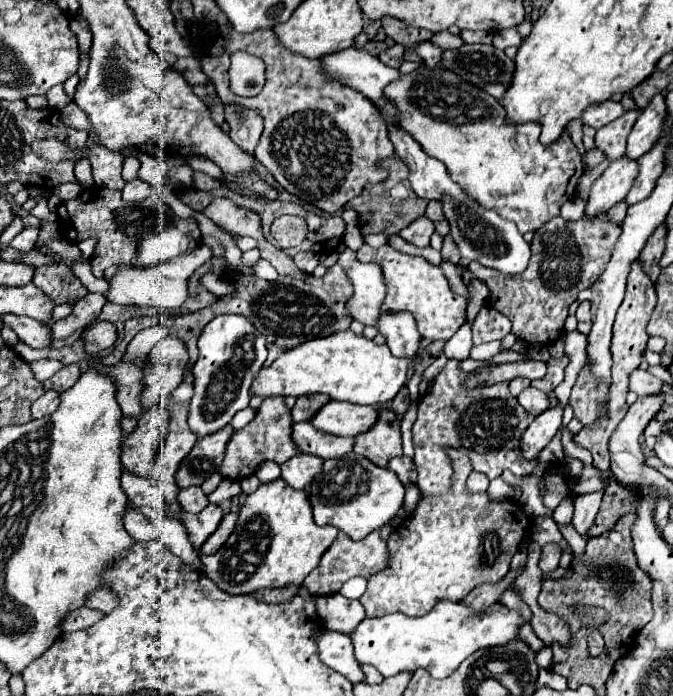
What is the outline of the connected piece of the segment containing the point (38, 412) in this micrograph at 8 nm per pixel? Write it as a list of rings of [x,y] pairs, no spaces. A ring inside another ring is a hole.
[[[53,390],[45,392],[45,394],[43,394],[39,400],[35,400],[33,406],[31,406],[33,420],[39,420],[39,418],[43,418],[43,416],[47,416],[47,414],[53,414],[53,412],[57,410],[57,406],[59,406],[59,392],[53,392]]]

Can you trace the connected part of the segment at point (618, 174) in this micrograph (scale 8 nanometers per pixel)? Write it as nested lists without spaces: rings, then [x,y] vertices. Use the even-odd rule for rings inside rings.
[[[625,156],[619,158],[617,162],[611,162],[609,168],[591,186],[591,194],[585,206],[585,218],[595,218],[601,212],[613,208],[617,202],[625,200],[627,192],[635,182],[637,172],[639,172],[637,162]]]

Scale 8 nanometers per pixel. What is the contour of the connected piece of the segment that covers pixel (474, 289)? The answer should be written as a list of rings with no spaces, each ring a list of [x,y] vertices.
[[[465,270],[463,280],[469,282],[469,284],[467,284],[467,290],[469,290],[471,298],[469,298],[469,304],[467,304],[467,322],[471,324],[471,322],[475,320],[475,316],[477,316],[477,312],[485,306],[485,300],[487,300],[487,296],[489,296],[489,290],[487,290],[487,286],[485,286],[481,280],[477,280],[469,270]]]

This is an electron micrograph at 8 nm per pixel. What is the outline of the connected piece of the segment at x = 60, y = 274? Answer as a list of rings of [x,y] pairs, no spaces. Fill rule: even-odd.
[[[63,262],[35,268],[33,284],[41,288],[55,304],[75,304],[87,294],[87,288]]]

